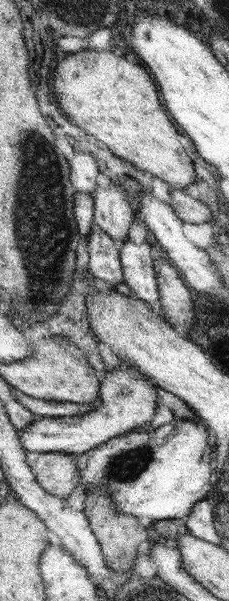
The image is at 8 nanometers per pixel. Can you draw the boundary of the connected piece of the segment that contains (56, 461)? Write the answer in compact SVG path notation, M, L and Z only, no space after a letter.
M41 453L31 465L39 483L53 495L67 499L82 484L75 454Z

